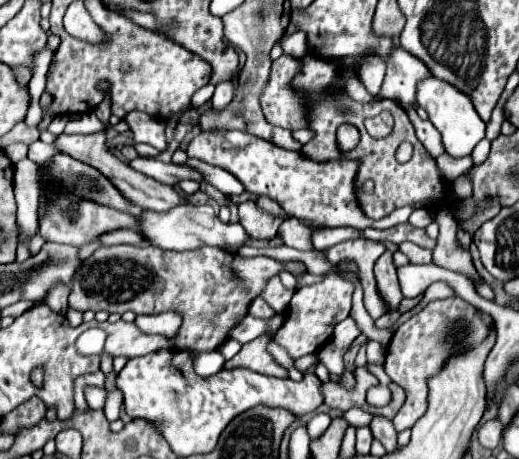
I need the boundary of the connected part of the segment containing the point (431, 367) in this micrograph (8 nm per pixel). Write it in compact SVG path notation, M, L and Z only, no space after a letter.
M450 296L446 300L430 302L424 310L414 314L408 322L404 322L392 336L386 348L384 370L392 382L396 382L406 392L406 402L400 412L394 416L394 428L398 432L412 428L422 414L428 410L428 378L438 374L444 364L466 350L482 344L492 328L492 316L480 312L472 304L464 302L460 296Z

